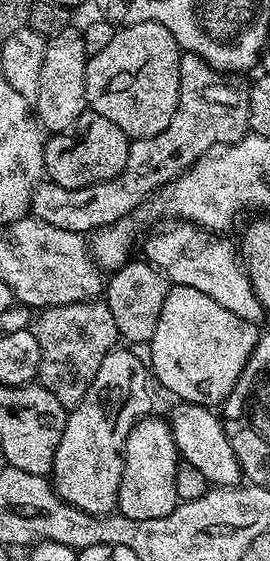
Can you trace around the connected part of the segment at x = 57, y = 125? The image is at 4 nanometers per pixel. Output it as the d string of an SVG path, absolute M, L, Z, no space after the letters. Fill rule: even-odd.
M71 25L63 29L63 33L55 33L48 36L43 53L43 69L39 69L39 93L35 100L35 115L39 120L40 126L46 132L56 133L75 125L75 121L87 110L85 102L85 74L89 64L90 55L83 45L81 31L76 26Z

